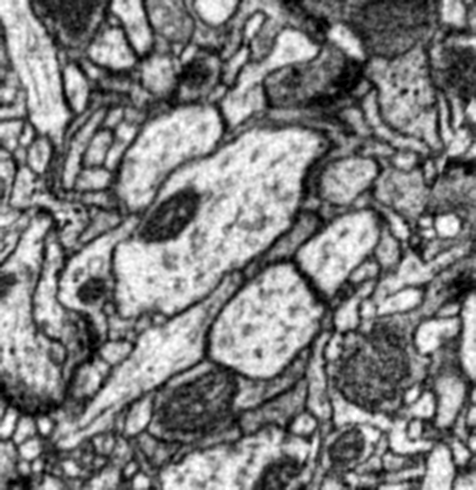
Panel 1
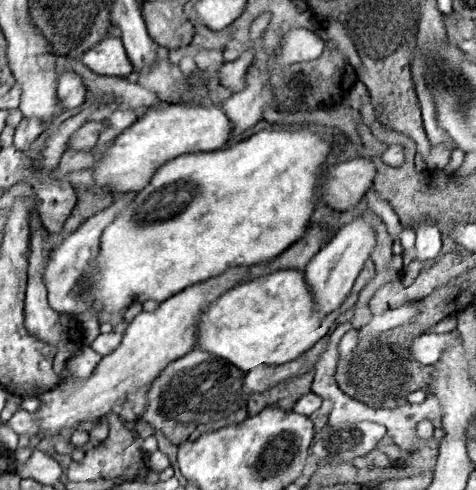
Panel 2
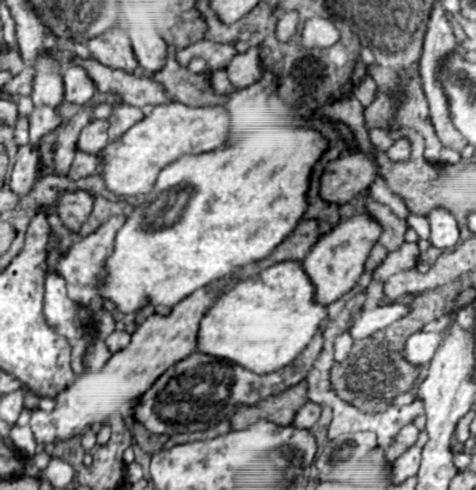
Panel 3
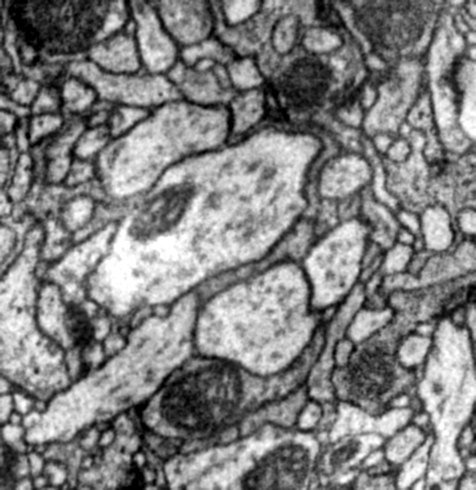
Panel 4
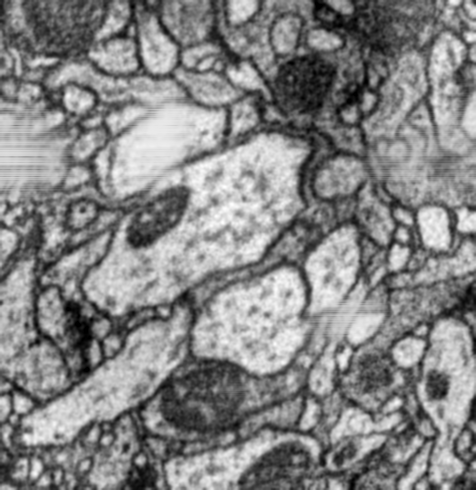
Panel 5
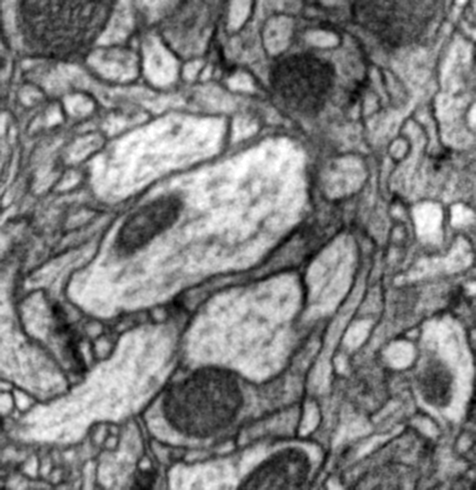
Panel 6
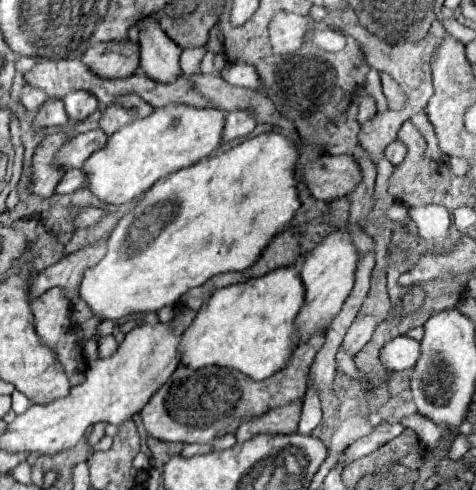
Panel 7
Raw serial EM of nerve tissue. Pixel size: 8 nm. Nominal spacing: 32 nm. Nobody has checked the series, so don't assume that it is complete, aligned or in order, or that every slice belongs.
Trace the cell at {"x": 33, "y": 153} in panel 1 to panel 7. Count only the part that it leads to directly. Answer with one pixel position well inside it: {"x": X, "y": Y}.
{"x": 52, "y": 114}

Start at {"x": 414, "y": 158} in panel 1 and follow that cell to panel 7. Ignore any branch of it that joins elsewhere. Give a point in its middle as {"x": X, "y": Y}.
{"x": 395, "y": 153}

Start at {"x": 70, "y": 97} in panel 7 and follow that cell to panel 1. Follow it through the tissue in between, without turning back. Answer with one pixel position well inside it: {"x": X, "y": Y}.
{"x": 77, "y": 88}

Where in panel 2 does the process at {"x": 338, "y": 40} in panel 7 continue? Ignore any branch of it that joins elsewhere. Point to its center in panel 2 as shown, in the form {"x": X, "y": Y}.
{"x": 302, "y": 45}

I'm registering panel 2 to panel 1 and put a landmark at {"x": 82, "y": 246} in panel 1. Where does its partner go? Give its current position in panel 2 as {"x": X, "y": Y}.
{"x": 70, "y": 232}

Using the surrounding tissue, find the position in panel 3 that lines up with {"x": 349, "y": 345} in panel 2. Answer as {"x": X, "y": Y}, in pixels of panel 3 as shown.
{"x": 342, "y": 344}

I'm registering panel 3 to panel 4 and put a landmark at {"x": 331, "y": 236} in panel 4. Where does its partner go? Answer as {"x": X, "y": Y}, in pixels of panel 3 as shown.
{"x": 331, "y": 238}

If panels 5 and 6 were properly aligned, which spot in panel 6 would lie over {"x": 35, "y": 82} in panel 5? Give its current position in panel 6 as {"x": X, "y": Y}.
{"x": 33, "y": 82}

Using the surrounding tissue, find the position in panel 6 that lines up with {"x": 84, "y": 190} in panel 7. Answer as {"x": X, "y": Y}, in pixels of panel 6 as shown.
{"x": 79, "y": 191}

